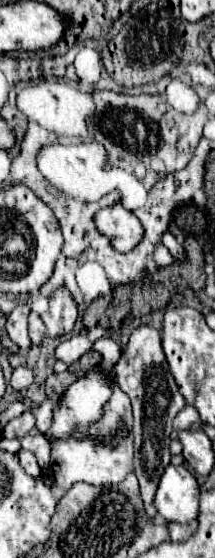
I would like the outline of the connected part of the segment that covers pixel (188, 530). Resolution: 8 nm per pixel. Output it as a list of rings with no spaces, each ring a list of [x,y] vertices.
[[[197,520],[193,522],[187,522],[187,524],[169,524],[169,534],[171,534],[171,540],[189,540],[193,534],[197,532]]]

